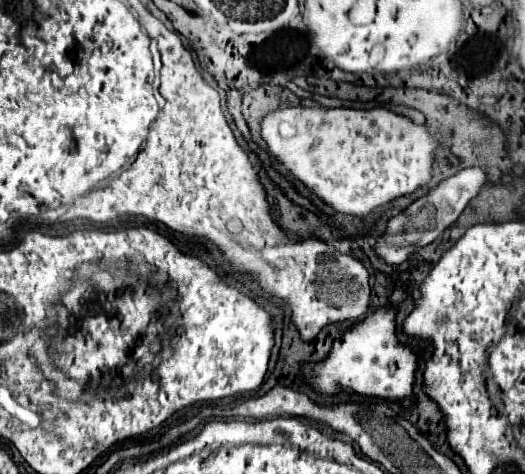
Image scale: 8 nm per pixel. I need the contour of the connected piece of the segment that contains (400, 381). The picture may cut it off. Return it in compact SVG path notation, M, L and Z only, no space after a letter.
M378 309L364 323L356 325L350 333L344 333L332 345L332 351L324 361L302 367L306 381L322 393L356 391L368 397L398 399L404 407L410 407L414 399L412 381L416 371L416 353L396 341L394 315L394 309Z

